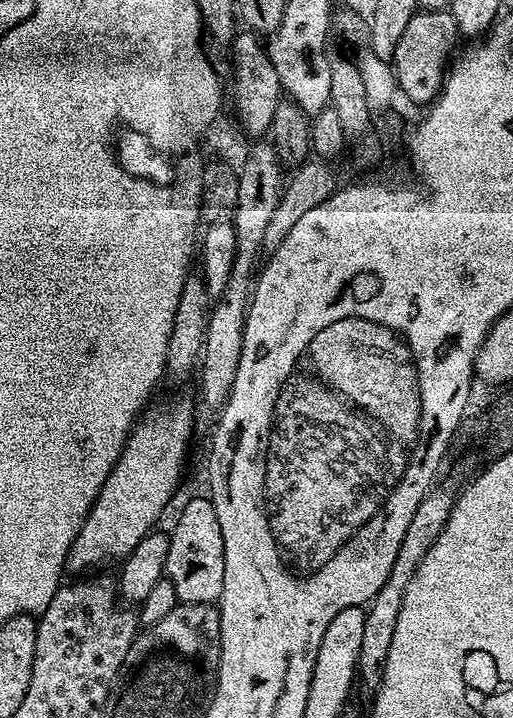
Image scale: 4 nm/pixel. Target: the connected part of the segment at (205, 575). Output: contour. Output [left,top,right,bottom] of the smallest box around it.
[164,495,226,604]

